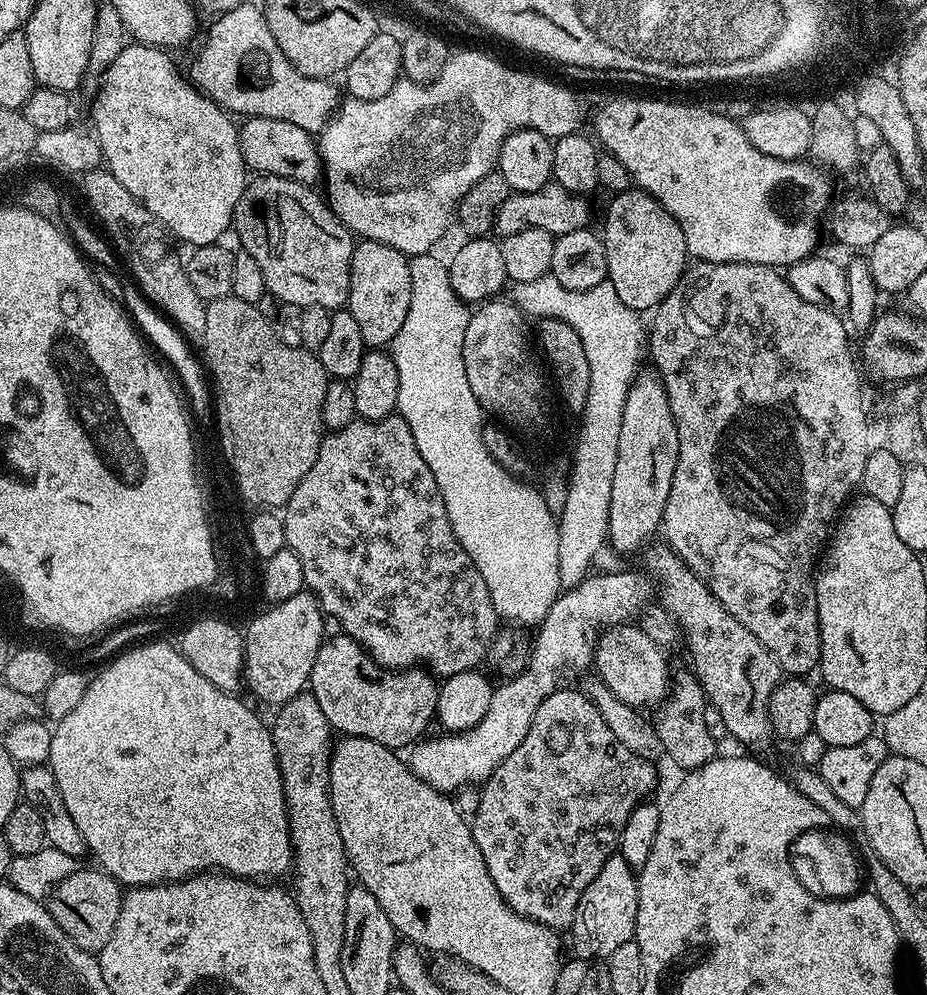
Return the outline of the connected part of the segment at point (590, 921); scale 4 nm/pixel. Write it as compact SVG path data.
M613 854L610 858L606 858L602 870L598 870L598 874L594 874L594 882L590 882L590 886L586 886L586 890L578 902L576 913L574 914L574 922L570 929L572 948L576 951L573 953L579 959L593 962L607 961L608 956L614 954L614 950L618 950L618 946L623 946L623 944L630 942L635 937L636 919L638 918L637 875L637 869L632 868L630 862L626 862L626 858L622 858L618 854Z

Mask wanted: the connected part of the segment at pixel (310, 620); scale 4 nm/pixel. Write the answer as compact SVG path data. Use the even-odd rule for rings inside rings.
M305 590L294 594L294 598L286 598L286 602L265 607L261 616L256 616L249 622L244 634L244 684L264 704L283 706L287 700L309 687L308 679L314 666L314 658L318 658L320 645L326 639L324 620L326 613L321 608L316 597Z

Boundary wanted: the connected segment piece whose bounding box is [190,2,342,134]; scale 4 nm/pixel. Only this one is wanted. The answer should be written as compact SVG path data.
M241 2L230 11L219 13L213 20L216 21L209 26L208 37L205 38L200 53L193 58L192 72L190 71L192 83L199 86L205 96L240 118L250 116L278 118L282 122L294 122L294 126L302 126L302 130L313 134L320 133L327 126L342 103L341 89L339 87L336 89L331 79L319 80L302 74L289 62L286 54L282 54L278 42L274 42L274 34L270 34L264 9L259 3Z

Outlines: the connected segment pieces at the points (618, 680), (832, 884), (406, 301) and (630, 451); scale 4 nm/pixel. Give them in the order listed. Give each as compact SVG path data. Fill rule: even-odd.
M632 622L605 627L596 641L594 672L604 685L622 702L639 710L659 705L670 691L668 660L665 649L659 648Z
M828 824L810 826L798 838L794 838L792 852L796 859L796 877L810 894L814 894L814 898L823 901L845 900L861 891L862 860L857 849L851 846L853 847L839 831L833 830ZM807 856L812 860L804 860Z
M361 239L352 249L350 266L350 294L346 311L358 322L365 345L380 350L391 345L392 339L406 322L406 310L410 310L409 257L382 242Z
M641 371L630 386L626 406L622 408L622 430L618 430L614 478L610 482L607 543L610 548L612 544L614 551L639 553L649 543L647 540L661 531L679 453L678 426L670 410L666 386L660 381L659 372Z

